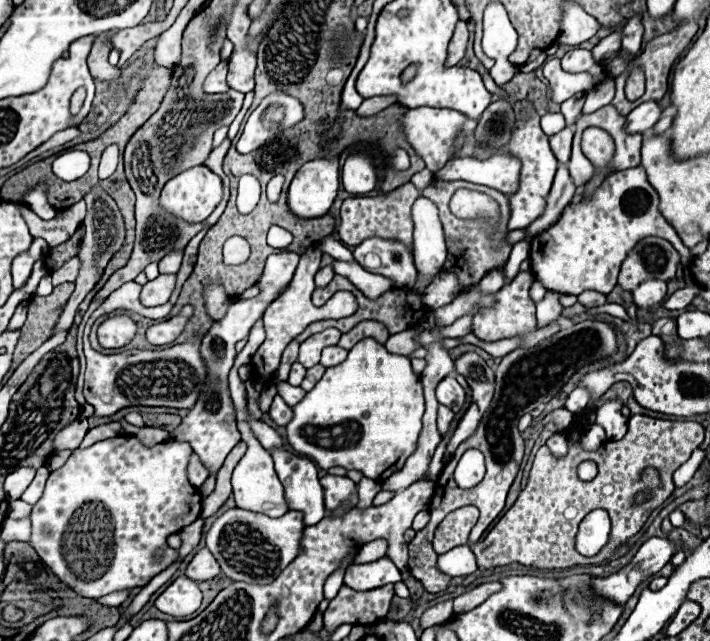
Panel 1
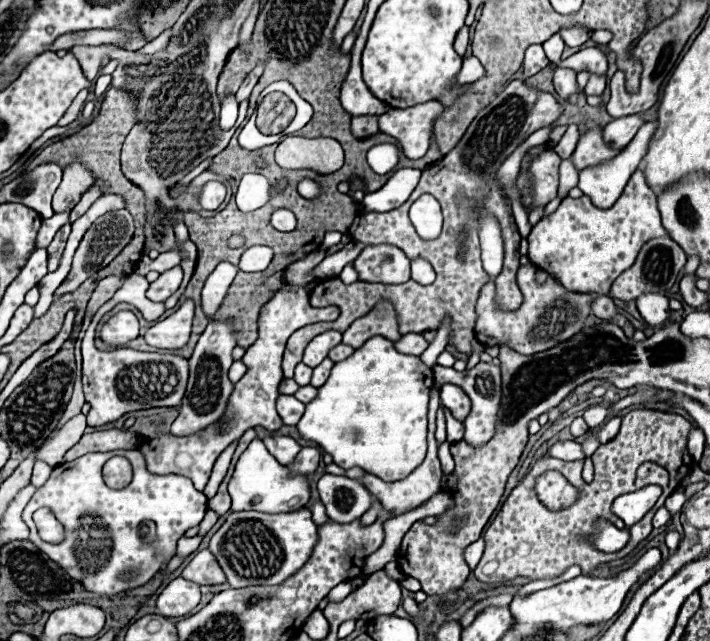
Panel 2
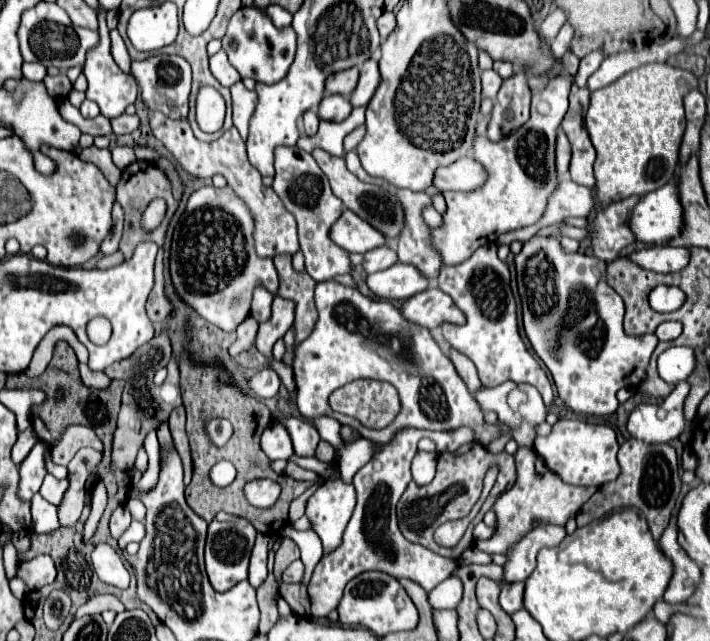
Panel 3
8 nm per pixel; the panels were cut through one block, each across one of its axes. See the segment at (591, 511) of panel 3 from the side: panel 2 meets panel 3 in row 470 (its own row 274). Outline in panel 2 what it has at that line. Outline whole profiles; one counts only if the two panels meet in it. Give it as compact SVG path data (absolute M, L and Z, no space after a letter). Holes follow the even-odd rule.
M668 236L652 238L642 246L636 262L614 280L608 296L628 302L628 300L636 300L642 294L648 294L648 292L666 292L676 284L676 278L678 278L680 270L684 268L684 264L686 264L686 254L672 238L668 238Z

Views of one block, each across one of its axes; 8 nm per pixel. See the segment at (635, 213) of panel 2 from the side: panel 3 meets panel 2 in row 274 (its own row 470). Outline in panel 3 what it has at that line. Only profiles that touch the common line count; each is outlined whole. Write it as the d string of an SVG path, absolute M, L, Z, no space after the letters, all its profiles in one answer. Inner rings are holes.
M558 420L552 432L544 438L534 440L534 450L544 458L546 466L556 472L566 484L574 486L600 486L608 480L616 480L620 466L616 460L618 442L616 434L606 424L590 424L584 420Z

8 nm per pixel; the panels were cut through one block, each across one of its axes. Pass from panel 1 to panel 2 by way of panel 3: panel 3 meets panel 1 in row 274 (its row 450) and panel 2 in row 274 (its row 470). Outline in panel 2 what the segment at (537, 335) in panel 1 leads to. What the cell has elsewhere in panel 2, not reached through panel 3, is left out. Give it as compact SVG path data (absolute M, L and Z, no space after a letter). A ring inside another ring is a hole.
M520 266L518 286L524 294L524 304L520 306L520 310L504 314L478 314L476 338L484 346L510 346L512 350L528 356L554 348L556 344L570 340L572 336L576 336L576 332L584 330L584 324L592 314L592 298L598 296L566 290L550 274L544 284L538 284L534 266Z

